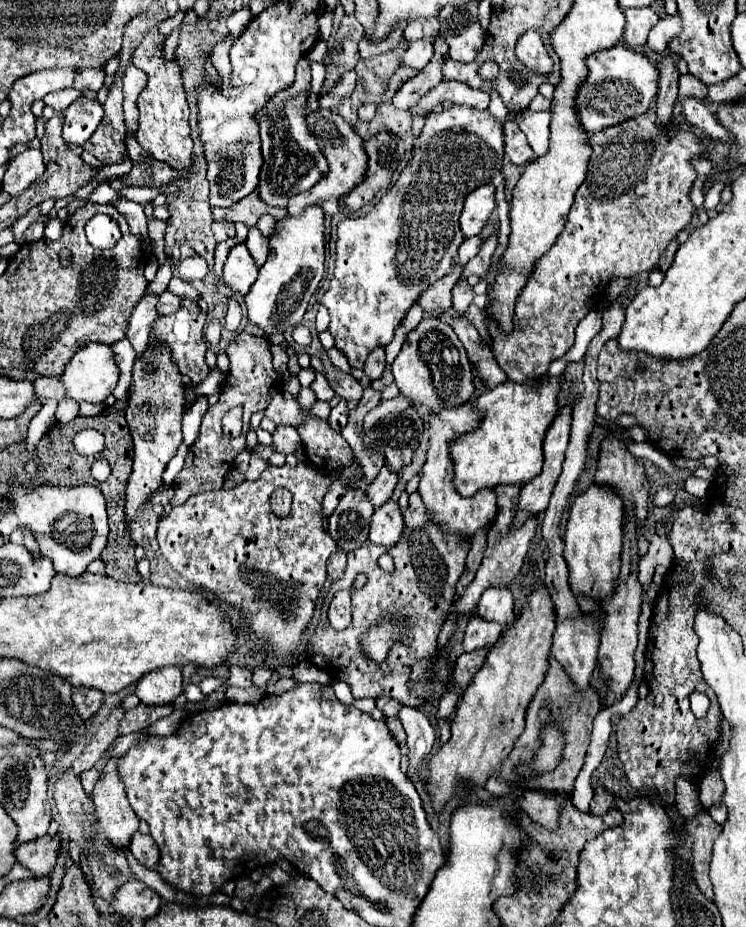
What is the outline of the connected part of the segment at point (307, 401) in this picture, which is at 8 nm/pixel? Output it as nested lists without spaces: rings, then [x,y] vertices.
[[[302,387],[298,403],[304,407],[306,413],[304,423],[298,427],[306,449],[306,459],[322,473],[334,473],[342,469],[342,465],[348,465],[354,459],[354,453],[344,437],[334,431],[328,421],[310,415],[310,405],[316,403],[316,395],[310,387]]]

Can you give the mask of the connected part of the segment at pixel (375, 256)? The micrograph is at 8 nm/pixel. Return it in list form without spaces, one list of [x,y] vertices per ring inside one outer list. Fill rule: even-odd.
[[[452,105],[438,115],[426,117],[426,125],[414,143],[414,157],[400,173],[396,185],[382,195],[374,209],[360,219],[342,219],[338,223],[336,269],[322,305],[330,313],[328,331],[354,369],[362,369],[368,353],[374,347],[384,347],[392,341],[394,329],[402,323],[416,299],[438,279],[450,273],[458,245],[464,241],[460,231],[460,213],[468,193],[490,183],[502,169],[504,159],[504,129],[502,121],[490,115],[488,109],[478,111],[466,105]]]

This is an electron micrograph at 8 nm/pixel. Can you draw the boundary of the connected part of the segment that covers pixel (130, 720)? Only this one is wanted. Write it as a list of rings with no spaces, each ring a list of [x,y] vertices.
[[[138,705],[130,711],[124,713],[124,719],[120,721],[120,729],[118,733],[120,735],[128,735],[128,733],[136,733],[136,731],[142,731],[146,729],[148,725],[152,725],[154,721],[166,717],[172,713],[172,705],[160,705],[160,707],[146,707],[146,705]]]

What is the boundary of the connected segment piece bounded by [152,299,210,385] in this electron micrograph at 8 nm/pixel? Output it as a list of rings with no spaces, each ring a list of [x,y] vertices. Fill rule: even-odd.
[[[184,299],[182,307],[168,317],[158,317],[154,329],[152,329],[152,337],[156,341],[164,341],[170,349],[172,349],[172,357],[174,363],[178,365],[182,375],[188,375],[196,385],[202,383],[206,379],[206,375],[210,373],[206,361],[204,361],[204,353],[206,353],[206,341],[204,341],[204,319],[206,313],[200,311],[200,307],[196,305],[196,301],[192,299]]]

